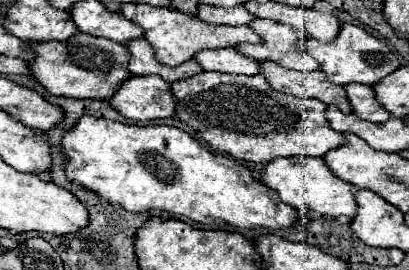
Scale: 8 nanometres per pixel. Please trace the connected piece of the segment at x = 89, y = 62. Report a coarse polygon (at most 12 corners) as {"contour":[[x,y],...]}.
{"contour":[[78,32],[32,44],[54,96],[108,100],[132,76],[128,48]]}

